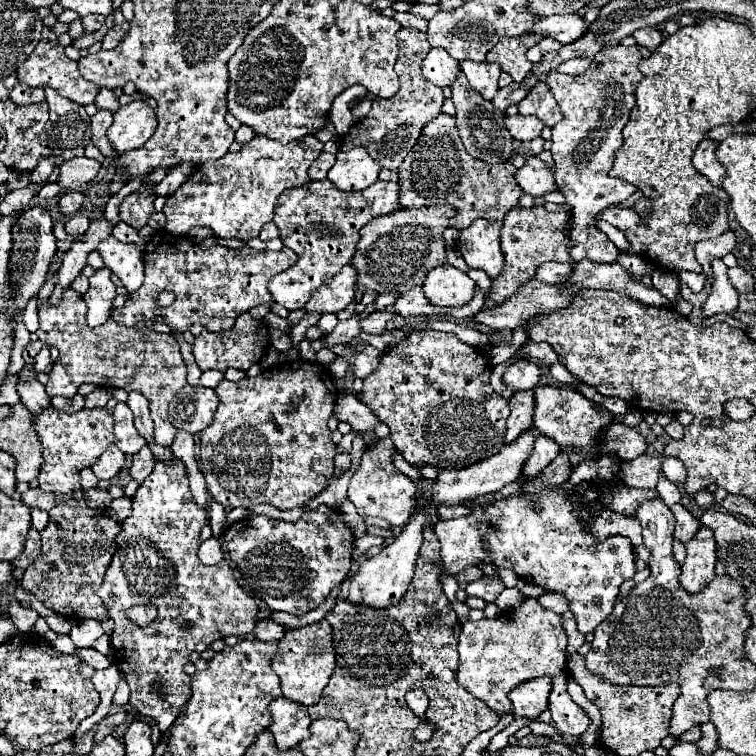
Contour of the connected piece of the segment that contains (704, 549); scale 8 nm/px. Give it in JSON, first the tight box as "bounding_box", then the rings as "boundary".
{"bounding_box":[680,527,716,591],"boundary":[[[700,527],[698,533],[686,543],[686,561],[682,563],[680,585],[690,591],[702,591],[714,579],[716,565],[716,541],[708,527]]]}

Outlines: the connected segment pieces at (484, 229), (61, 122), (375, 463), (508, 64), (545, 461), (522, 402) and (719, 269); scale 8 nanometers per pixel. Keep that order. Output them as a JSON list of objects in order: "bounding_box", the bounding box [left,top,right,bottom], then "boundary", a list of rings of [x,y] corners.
[{"bounding_box":[458,219,504,279],"boundary":[[[476,219],[470,227],[460,231],[458,251],[462,253],[468,267],[482,269],[490,279],[500,275],[504,267],[504,257],[500,249],[500,229],[502,221]]]},{"bounding_box":[46,87,90,157],"boundary":[[[46,87],[46,101],[50,107],[50,135],[76,135],[78,157],[84,155],[84,147],[90,143],[90,117],[82,105],[72,103]]]},{"bounding_box":[348,439,416,525],"boundary":[[[390,439],[378,441],[376,447],[366,449],[358,471],[350,479],[348,499],[354,503],[356,511],[362,517],[366,517],[366,515],[380,517],[380,519],[386,519],[390,525],[404,525],[416,505],[416,485],[392,465],[394,453],[396,453],[396,449]]]},{"bounding_box":[486,35,542,83],"boundary":[[[518,35],[508,37],[496,43],[492,51],[486,55],[486,61],[498,63],[502,71],[510,73],[510,77],[520,83],[532,69],[532,63],[526,59],[526,51],[536,45],[542,39],[542,35]]]},{"bounding_box":[522,435,560,479],"boundary":[[[538,435],[536,441],[534,441],[532,455],[530,455],[528,461],[524,463],[522,473],[528,475],[528,479],[540,475],[542,469],[544,469],[546,465],[550,465],[550,463],[558,457],[558,453],[560,453],[560,449],[556,447],[556,443],[552,443],[546,435]]]},{"bounding_box":[506,391,534,443],"boundary":[[[516,391],[510,399],[510,417],[506,421],[506,443],[512,443],[518,439],[524,431],[532,427],[532,411],[534,411],[534,391]]]},{"bounding_box":[702,259,738,317],"boundary":[[[712,259],[712,273],[714,273],[714,285],[712,285],[712,291],[706,299],[706,303],[702,305],[702,311],[706,317],[712,317],[712,315],[718,315],[718,313],[732,313],[738,305],[738,291],[730,285],[728,281],[728,275],[726,275],[728,267],[722,263],[722,259]]]}]

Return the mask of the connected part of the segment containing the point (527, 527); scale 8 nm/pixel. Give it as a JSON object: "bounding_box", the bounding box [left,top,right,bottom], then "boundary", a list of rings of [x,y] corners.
{"bounding_box":[434,485,636,635],"boundary":[[[554,485],[536,493],[514,493],[496,499],[484,507],[476,505],[466,517],[438,521],[434,525],[434,533],[442,543],[440,555],[444,561],[446,575],[458,575],[466,567],[480,567],[480,565],[492,565],[496,569],[512,569],[516,577],[526,583],[540,585],[552,593],[562,593],[568,599],[568,611],[574,615],[578,631],[582,635],[592,633],[612,613],[618,597],[618,587],[622,585],[622,581],[630,579],[636,573],[634,565],[636,555],[630,539],[624,539],[622,535],[618,537],[610,535],[608,539],[598,541],[596,537],[592,537],[592,533],[586,527],[586,521],[580,519],[580,511],[572,501],[570,491]]]}

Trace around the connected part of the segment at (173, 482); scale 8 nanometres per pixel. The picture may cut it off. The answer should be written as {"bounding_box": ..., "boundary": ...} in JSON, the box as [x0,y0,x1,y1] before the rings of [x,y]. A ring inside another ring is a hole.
{"bounding_box":[98,459,258,731],"boundary":[[[156,459],[152,475],[138,487],[136,495],[132,497],[132,515],[126,517],[120,527],[120,535],[116,535],[116,551],[112,555],[112,563],[106,571],[104,583],[98,589],[100,599],[108,607],[110,619],[114,619],[116,627],[110,635],[112,655],[130,685],[130,703],[142,713],[156,719],[160,731],[168,731],[168,727],[178,717],[180,709],[188,703],[192,685],[190,677],[184,673],[184,665],[188,663],[190,653],[194,651],[196,643],[214,643],[216,639],[224,639],[230,635],[248,635],[254,631],[258,621],[258,605],[252,597],[248,597],[240,585],[236,583],[232,569],[226,561],[218,565],[202,565],[198,561],[198,545],[200,529],[208,523],[208,513],[200,507],[188,487],[188,471],[182,459],[174,459],[168,465]],[[154,603],[158,609],[158,617],[148,627],[136,627],[128,617],[126,611],[132,605]],[[154,681],[162,683],[162,697],[154,693],[150,687]]]}

